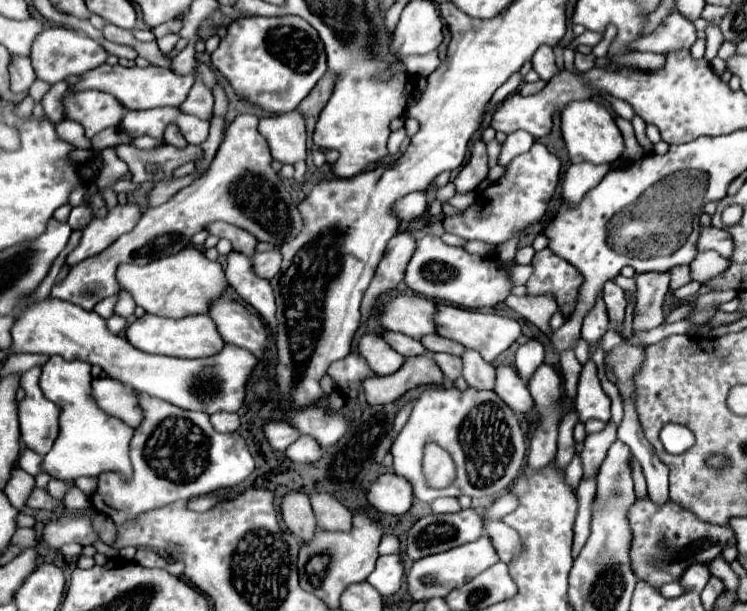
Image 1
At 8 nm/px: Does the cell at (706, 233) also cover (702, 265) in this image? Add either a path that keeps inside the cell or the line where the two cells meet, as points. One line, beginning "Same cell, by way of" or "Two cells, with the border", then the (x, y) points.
Two cells, with the border (698, 251), (714, 250), (715, 252), (718, 252), (724, 259), (730, 259)

